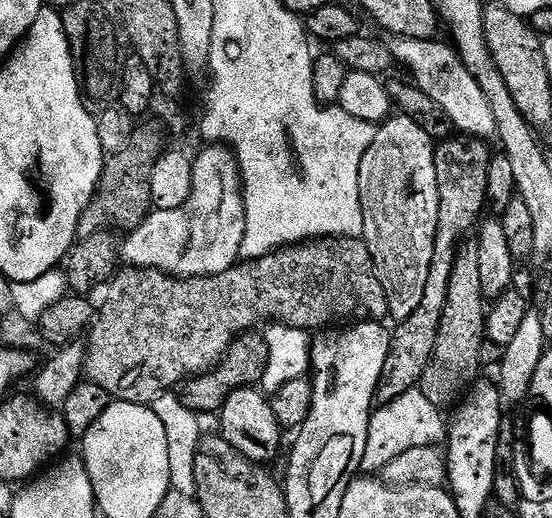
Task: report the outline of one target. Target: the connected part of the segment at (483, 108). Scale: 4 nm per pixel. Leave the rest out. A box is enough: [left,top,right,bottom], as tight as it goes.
[389,39,497,141]

